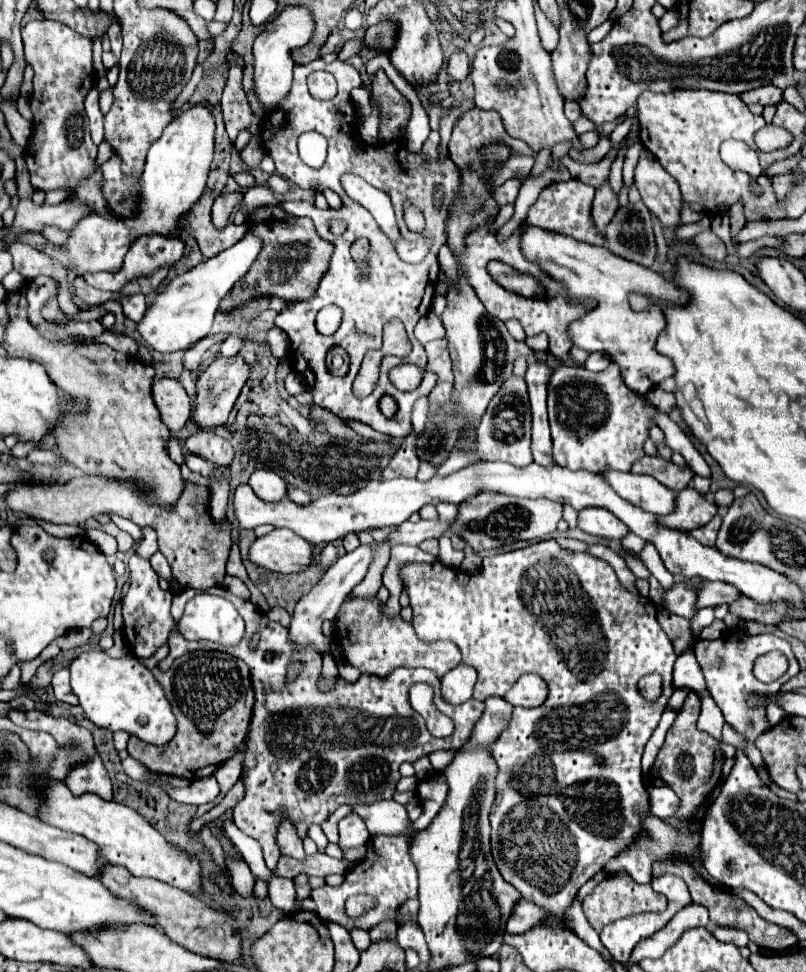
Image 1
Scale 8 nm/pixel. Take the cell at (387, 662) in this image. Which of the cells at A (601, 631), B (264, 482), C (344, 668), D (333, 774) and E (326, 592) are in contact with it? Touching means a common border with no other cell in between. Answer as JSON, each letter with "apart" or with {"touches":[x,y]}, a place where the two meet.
{"A":{"touches":[434,640]},"B":"apart","C":{"touches":[352,665]},"D":{"touches":[393,671]},"E":{"touches":[340,607]}}

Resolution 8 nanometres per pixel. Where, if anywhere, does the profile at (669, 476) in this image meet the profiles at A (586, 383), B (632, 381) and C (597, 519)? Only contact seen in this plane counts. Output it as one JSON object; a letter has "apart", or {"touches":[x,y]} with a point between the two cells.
{"A":{"touches":[636,461]},"B":"apart","C":"apart"}

